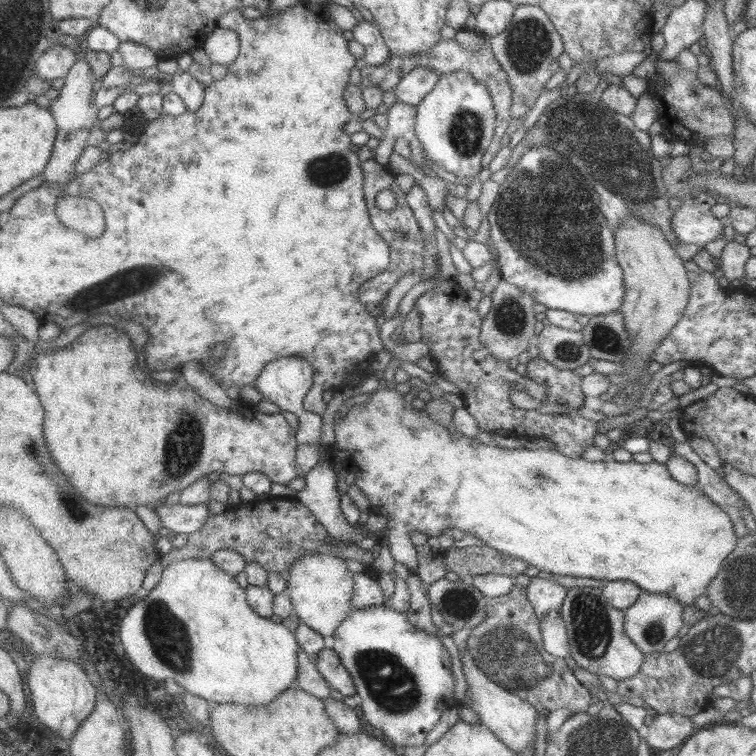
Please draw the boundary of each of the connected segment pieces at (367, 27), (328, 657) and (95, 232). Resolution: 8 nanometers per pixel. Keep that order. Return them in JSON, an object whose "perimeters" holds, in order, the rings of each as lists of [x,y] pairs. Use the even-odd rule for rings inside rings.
{"perimeters":[[[[359,22],[351,31],[354,35],[352,38],[363,46],[363,60],[368,66],[380,66],[386,63],[390,53],[380,30],[374,23]]],[[[323,649],[316,657],[318,672],[324,677],[330,688],[338,690],[343,696],[356,694],[354,681],[350,673],[342,666],[336,651]]],[[[60,195],[54,212],[62,226],[82,232],[84,236],[100,236],[104,232],[104,214],[98,202],[74,195]]]]}

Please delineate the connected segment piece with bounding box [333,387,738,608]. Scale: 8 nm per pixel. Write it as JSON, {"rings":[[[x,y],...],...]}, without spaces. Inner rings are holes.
{"rings":[[[378,388],[370,396],[370,400],[365,404],[352,406],[350,411],[334,424],[334,434],[336,442],[333,447],[339,452],[346,452],[349,456],[353,471],[352,480],[355,480],[360,490],[370,501],[368,512],[372,515],[385,516],[388,519],[388,540],[386,543],[396,563],[406,566],[408,569],[417,568],[417,550],[412,544],[410,534],[412,532],[422,532],[431,539],[445,533],[450,533],[450,529],[458,528],[465,534],[472,534],[478,540],[482,540],[486,546],[512,556],[516,560],[523,560],[529,566],[536,566],[538,570],[560,576],[574,576],[576,578],[591,578],[603,580],[606,583],[612,581],[630,581],[636,583],[643,591],[654,594],[672,595],[678,599],[684,608],[694,604],[696,598],[706,595],[708,584],[716,577],[722,562],[732,554],[738,536],[734,530],[731,519],[718,506],[714,505],[698,488],[698,486],[682,486],[678,480],[671,478],[665,464],[659,462],[648,462],[640,464],[632,460],[628,462],[616,462],[616,460],[602,460],[602,462],[588,462],[582,457],[564,456],[555,449],[533,448],[527,446],[521,449],[499,448],[495,443],[480,444],[475,439],[467,438],[460,432],[449,432],[447,427],[432,421],[424,409],[414,409],[411,404],[407,404],[404,395],[395,389]]]}

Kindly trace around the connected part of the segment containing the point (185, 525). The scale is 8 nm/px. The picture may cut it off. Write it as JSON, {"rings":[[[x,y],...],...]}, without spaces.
{"rings":[[[179,503],[173,506],[158,505],[154,507],[154,512],[156,516],[160,516],[162,526],[175,535],[189,535],[200,530],[212,515],[205,505],[186,506]]]}

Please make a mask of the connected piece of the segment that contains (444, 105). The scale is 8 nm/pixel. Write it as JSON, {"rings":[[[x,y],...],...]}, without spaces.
{"rings":[[[464,71],[450,72],[440,75],[434,89],[426,94],[416,107],[415,135],[424,149],[430,164],[435,163],[440,168],[455,174],[458,182],[466,176],[478,177],[482,169],[481,163],[486,149],[493,143],[497,116],[490,92],[484,84],[474,80],[474,76]]]}

